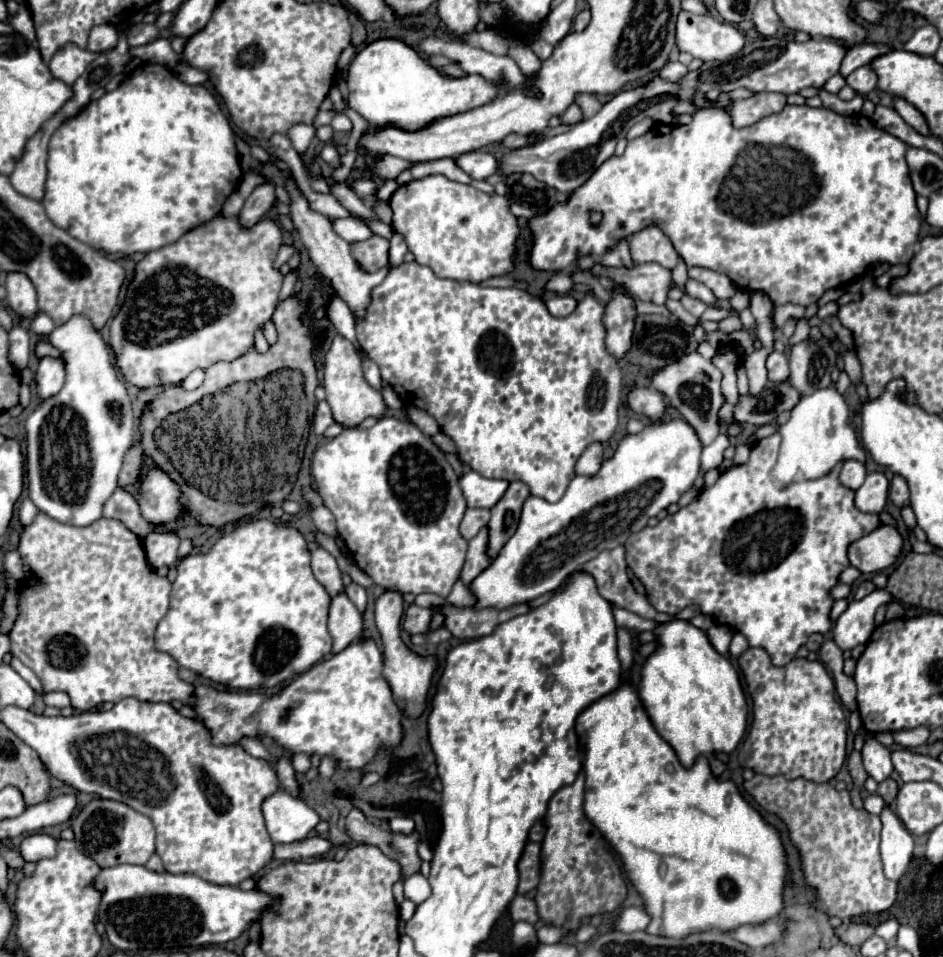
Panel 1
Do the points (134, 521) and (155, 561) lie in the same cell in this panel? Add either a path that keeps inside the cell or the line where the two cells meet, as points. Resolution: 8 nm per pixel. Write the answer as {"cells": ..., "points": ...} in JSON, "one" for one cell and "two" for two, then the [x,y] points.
{"cells":"two","points":[[143,541],[146,540],[146,538],[152,532],[158,534],[169,534],[176,532]]}

